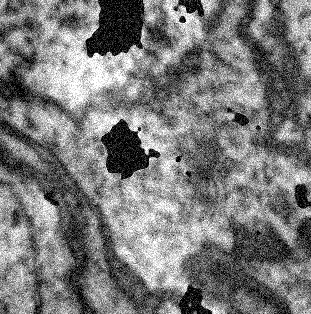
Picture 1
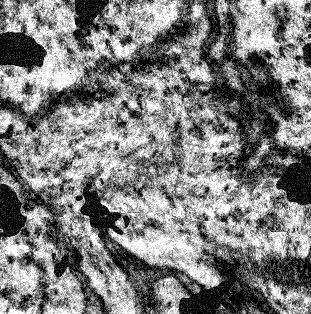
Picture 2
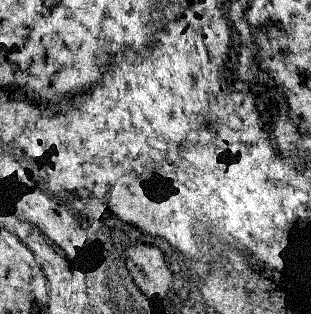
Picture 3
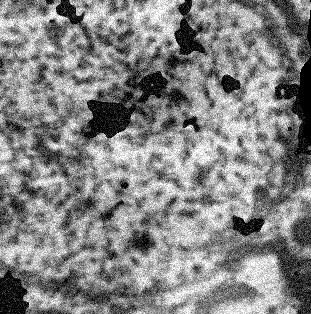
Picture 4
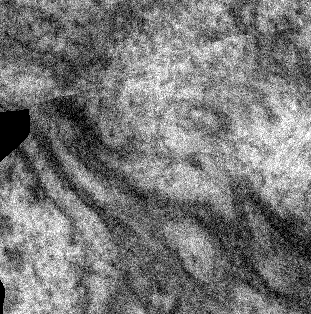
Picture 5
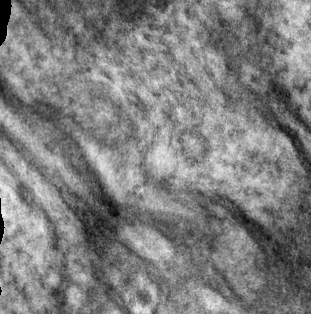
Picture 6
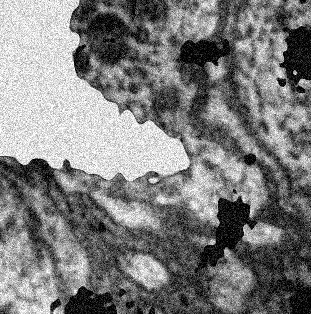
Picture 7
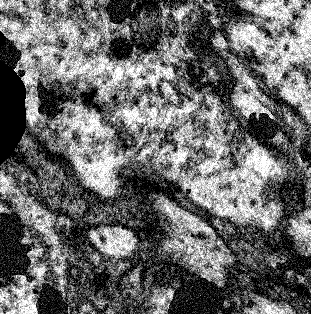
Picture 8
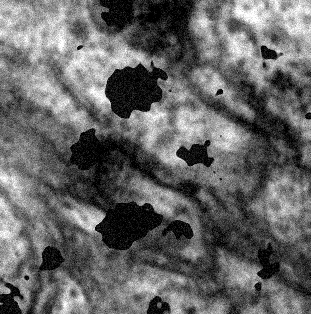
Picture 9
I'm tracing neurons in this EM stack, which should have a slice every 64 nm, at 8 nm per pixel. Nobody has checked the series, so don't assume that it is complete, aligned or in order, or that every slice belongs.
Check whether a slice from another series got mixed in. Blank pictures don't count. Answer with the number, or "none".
4

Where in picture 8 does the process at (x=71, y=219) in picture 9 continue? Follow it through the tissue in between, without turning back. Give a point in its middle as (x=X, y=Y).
(x=115, y=242)

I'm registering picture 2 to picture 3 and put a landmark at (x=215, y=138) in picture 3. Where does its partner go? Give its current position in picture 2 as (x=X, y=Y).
(x=178, y=158)

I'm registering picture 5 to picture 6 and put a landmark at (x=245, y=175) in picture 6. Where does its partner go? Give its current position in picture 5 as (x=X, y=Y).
(x=267, y=158)

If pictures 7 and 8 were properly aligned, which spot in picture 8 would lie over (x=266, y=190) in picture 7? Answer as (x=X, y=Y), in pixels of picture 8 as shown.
(x=295, y=191)

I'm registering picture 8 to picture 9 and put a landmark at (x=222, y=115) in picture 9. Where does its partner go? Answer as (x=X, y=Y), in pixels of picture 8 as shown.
(x=250, y=138)

